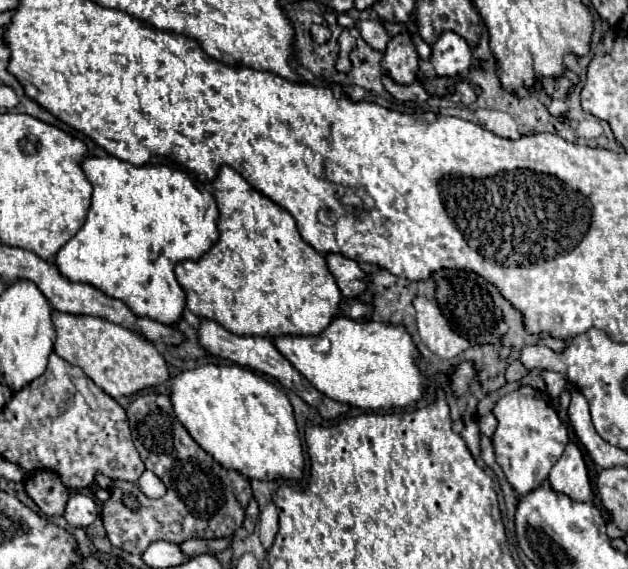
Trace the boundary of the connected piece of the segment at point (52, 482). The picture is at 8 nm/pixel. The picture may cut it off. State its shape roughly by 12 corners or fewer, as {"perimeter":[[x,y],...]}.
{"perimeter":[[36,470],[26,492],[46,516],[62,516],[70,492],[50,470]]}

